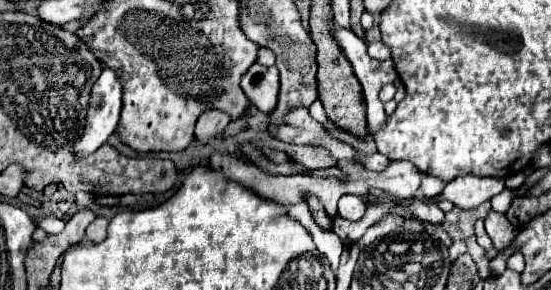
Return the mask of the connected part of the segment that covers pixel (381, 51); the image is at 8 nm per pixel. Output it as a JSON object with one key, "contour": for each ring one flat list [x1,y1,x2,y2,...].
{"contour":[[380,40,368,44,367,51,370,57,376,60,388,60,390,58,390,48,384,42,380,42]]}

